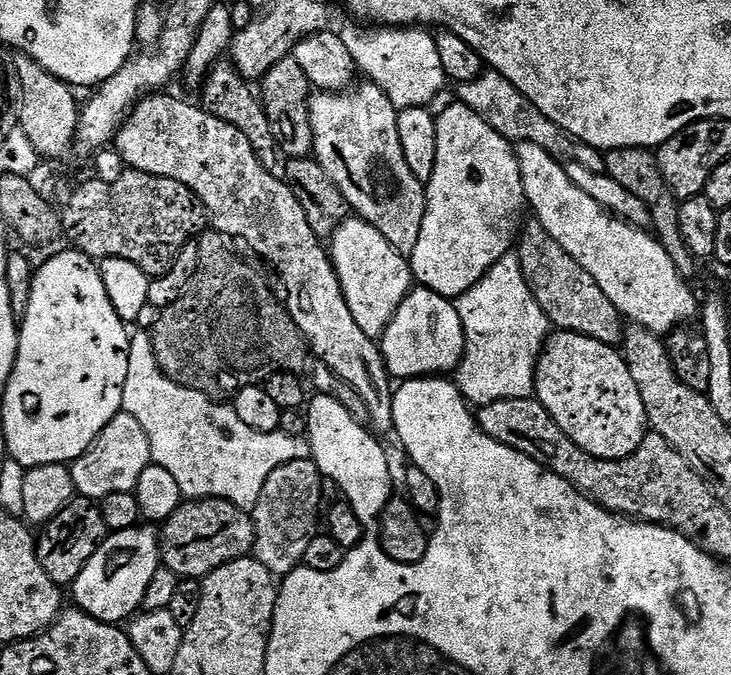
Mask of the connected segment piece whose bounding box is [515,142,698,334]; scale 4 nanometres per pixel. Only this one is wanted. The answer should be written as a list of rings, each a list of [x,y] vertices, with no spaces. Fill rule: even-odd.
[[[522,142],[515,145],[518,166],[522,174],[522,186],[528,199],[527,207],[534,211],[535,219],[540,225],[574,258],[588,274],[602,286],[602,294],[614,302],[625,321],[631,322],[635,327],[645,328],[657,334],[667,334],[677,331],[681,326],[688,326],[692,319],[698,316],[698,300],[692,293],[692,288],[685,277],[678,274],[670,254],[660,244],[658,238],[645,229],[635,228],[629,222],[615,216],[603,208],[590,194],[578,190],[574,182],[570,182],[567,169],[557,157],[551,156],[542,146],[534,146],[534,142]]]

